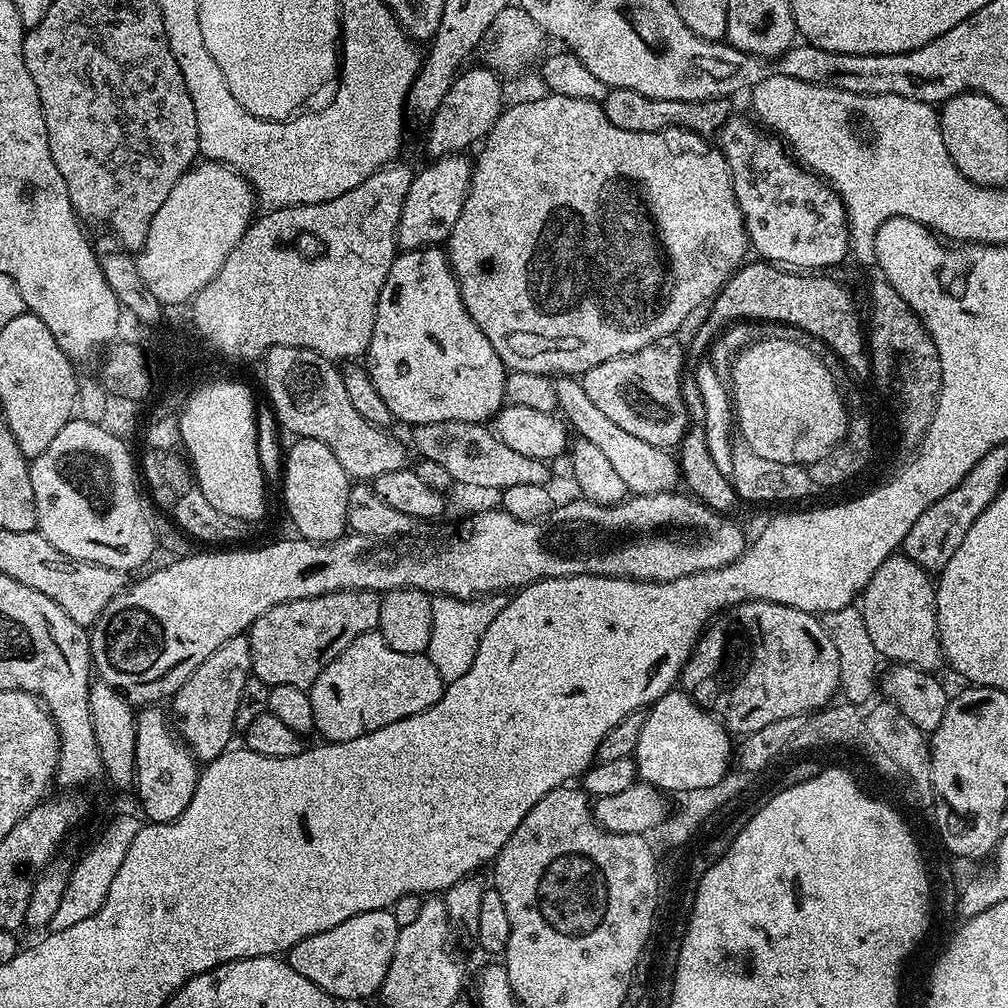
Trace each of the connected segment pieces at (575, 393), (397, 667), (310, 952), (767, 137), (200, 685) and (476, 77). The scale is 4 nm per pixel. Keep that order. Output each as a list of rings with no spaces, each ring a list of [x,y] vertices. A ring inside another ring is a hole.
[[[560,376],[556,380],[559,411],[563,419],[570,425],[571,431],[579,439],[594,442],[602,454],[614,465],[614,470],[626,482],[629,493],[638,496],[649,496],[659,492],[671,492],[681,483],[680,466],[677,457],[669,449],[650,446],[650,442],[642,442],[642,438],[634,438],[634,434],[626,434],[622,426],[610,422],[584,389],[583,379],[575,376]]]
[[[373,630],[354,638],[334,662],[330,662],[318,674],[318,678],[307,689],[312,707],[312,722],[315,731],[321,732],[328,742],[346,742],[350,738],[358,738],[370,734],[374,730],[382,730],[382,726],[390,726],[390,722],[398,722],[402,718],[410,718],[410,714],[418,714],[438,698],[442,698],[446,681],[440,677],[434,662],[426,654],[402,654],[402,650],[394,650],[381,638],[379,631]]]
[[[389,909],[354,914],[354,918],[346,918],[346,922],[333,926],[330,930],[322,930],[322,934],[310,934],[310,938],[302,938],[302,942],[298,942],[289,950],[286,959],[291,968],[302,974],[302,978],[310,978],[314,986],[328,992],[337,1001],[364,1000],[375,992],[377,995],[383,989],[384,979],[390,970],[390,958],[394,958],[394,942],[398,942],[400,930],[400,923]]]
[[[729,115],[718,129],[718,147],[726,158],[732,175],[734,198],[742,210],[748,239],[754,252],[764,262],[777,266],[791,266],[796,270],[828,270],[831,264],[840,264],[850,256],[848,211],[827,180],[809,172],[790,155],[789,149],[775,135],[769,134],[755,119],[747,115]]]
[[[235,636],[230,642],[222,642],[222,646],[218,646],[218,650],[214,650],[214,654],[210,654],[210,658],[206,658],[206,662],[202,662],[202,666],[198,666],[198,670],[194,670],[194,674],[190,674],[176,695],[171,697],[170,716],[175,731],[197,761],[207,762],[228,751],[233,743],[232,732],[237,731],[236,715],[242,686],[246,686],[251,675],[252,655],[248,637]]]
[[[465,67],[457,75],[456,81],[450,86],[450,90],[444,95],[442,102],[436,107],[436,111],[431,113],[430,120],[432,122],[428,126],[429,157],[439,158],[460,154],[468,150],[464,148],[470,147],[471,144],[479,145],[494,126],[505,104],[506,99],[504,100],[504,92],[500,89],[500,80],[490,69]]]

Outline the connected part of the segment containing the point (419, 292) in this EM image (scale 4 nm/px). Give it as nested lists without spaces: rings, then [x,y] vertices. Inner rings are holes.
[[[440,246],[401,251],[390,266],[390,274],[386,274],[386,282],[378,298],[366,367],[378,394],[382,394],[382,402],[390,406],[392,417],[407,426],[451,420],[483,424],[491,421],[506,404],[506,369],[502,358],[498,358],[494,346],[490,346],[490,338],[486,338],[486,334],[478,330],[474,318],[470,318],[462,302],[460,283],[448,263],[445,249]]]

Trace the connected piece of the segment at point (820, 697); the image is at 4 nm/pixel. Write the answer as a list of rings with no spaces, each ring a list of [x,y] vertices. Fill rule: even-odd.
[[[747,600],[721,612],[705,627],[679,683],[695,704],[712,713],[729,733],[743,738],[770,722],[823,709],[840,687],[838,650],[819,615],[769,600]]]

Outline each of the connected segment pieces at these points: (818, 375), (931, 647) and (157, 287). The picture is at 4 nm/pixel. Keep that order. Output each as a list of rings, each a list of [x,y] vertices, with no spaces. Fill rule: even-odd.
[[[760,338],[749,348],[741,347],[732,364],[730,395],[738,436],[748,443],[749,453],[770,462],[807,466],[825,456],[848,433],[848,410],[835,376],[804,345],[796,341]]]
[[[903,554],[888,556],[864,587],[863,600],[867,633],[881,657],[892,660],[888,662],[909,664],[911,668],[920,668],[929,674],[939,673],[939,668],[945,667],[936,617],[936,585],[922,566]]]
[[[200,162],[183,172],[166,202],[158,206],[150,234],[135,257],[138,274],[142,274],[150,294],[165,306],[187,305],[222,270],[252,224],[255,208],[258,200],[251,184],[227,164]]]

